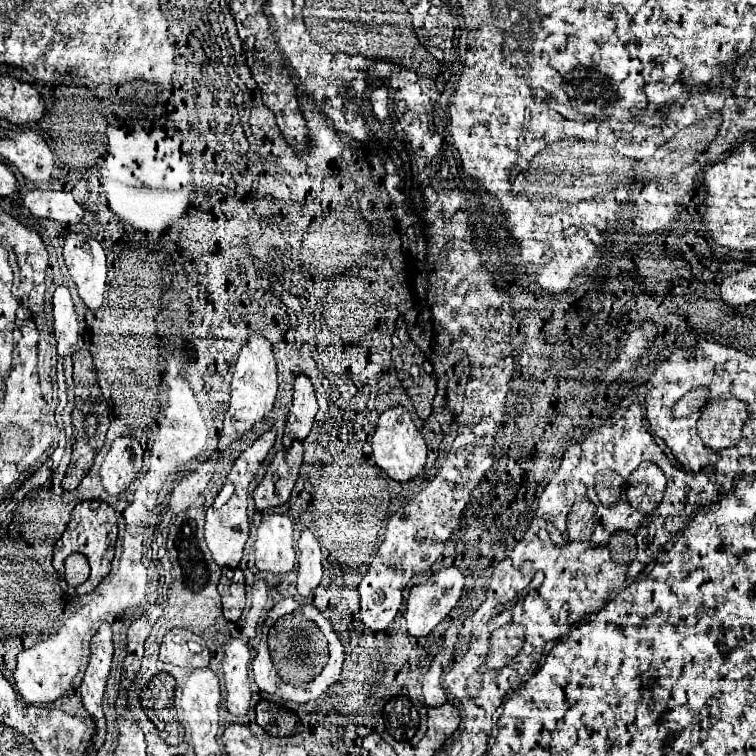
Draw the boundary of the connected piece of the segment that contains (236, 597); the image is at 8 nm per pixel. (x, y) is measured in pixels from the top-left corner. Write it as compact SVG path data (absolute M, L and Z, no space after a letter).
M222 569L222 577L218 583L218 591L222 597L222 611L228 621L238 621L244 609L244 575L240 569Z

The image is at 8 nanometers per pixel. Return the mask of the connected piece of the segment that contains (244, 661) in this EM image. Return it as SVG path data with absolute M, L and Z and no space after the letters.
M232 639L224 647L224 661L222 661L222 671L224 671L224 691L226 691L226 709L236 715L244 717L250 707L250 675L248 675L248 665L250 665L250 651L246 643L240 639Z

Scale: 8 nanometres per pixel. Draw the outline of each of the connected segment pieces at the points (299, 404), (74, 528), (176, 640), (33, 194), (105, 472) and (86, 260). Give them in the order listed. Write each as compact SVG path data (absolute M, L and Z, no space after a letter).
M306 375L296 377L294 381L294 399L292 399L292 407L286 419L286 431L284 431L284 447L288 449L292 445L292 441L304 441L312 429L314 423L314 415L318 411L318 403L316 403L316 395L314 395L314 387L310 383L310 379Z
M84 500L72 511L72 517L70 517L70 523L66 525L66 531L62 533L62 537L56 541L54 545L54 557L52 557L52 563L54 563L54 569L58 571L60 577L64 577L64 559L70 555L70 553L82 553L88 563L90 563L90 577L84 585L76 587L76 589L70 589L74 595L84 595L84 593L90 593L110 571L110 561L114 557L114 545L116 545L116 513L114 509L108 505L108 503L100 503L100 507L96 511L90 509L90 501Z
M170 629L160 645L160 661L178 667L208 667L210 653L206 643L188 629Z
M30 191L24 197L24 205L34 217L46 217L60 223L80 223L84 209L66 191Z
M120 437L112 443L110 451L106 453L106 459L100 467L100 479L102 479L102 485L104 489L110 493L110 495L118 495L122 489L124 489L124 479L128 479L128 475L136 475L136 465L142 465L142 447L136 439L132 437Z
M68 233L64 241L64 263L78 287L78 295L88 309L104 303L106 291L106 253L102 245L90 237Z

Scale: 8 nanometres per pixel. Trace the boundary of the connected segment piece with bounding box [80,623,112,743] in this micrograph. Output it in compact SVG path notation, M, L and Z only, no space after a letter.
M102 623L90 641L90 663L80 685L82 703L96 723L96 737L94 737L96 743L104 743L106 735L102 695L110 673L110 663L112 663L112 629L110 623Z

